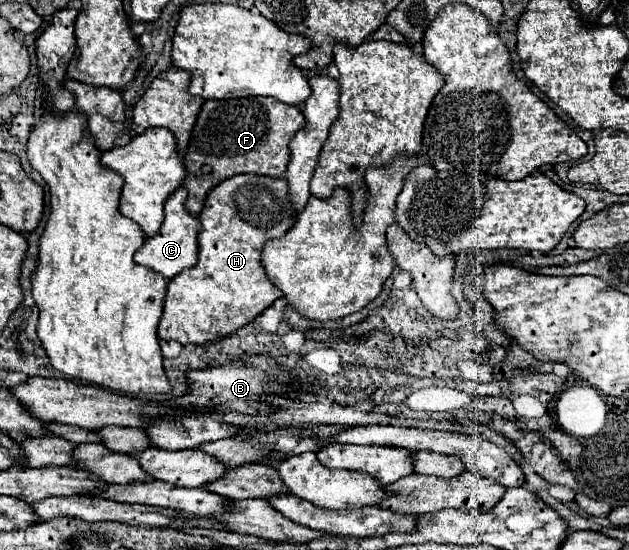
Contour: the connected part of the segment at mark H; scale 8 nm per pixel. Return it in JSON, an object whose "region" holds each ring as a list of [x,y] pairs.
{"region":[[[238,174],[220,182],[206,196],[204,208],[198,216],[202,226],[202,238],[198,236],[198,262],[196,266],[182,270],[168,282],[168,292],[164,296],[164,312],[162,322],[158,326],[160,340],[176,340],[182,346],[186,344],[204,344],[226,338],[234,334],[238,328],[248,324],[252,318],[260,314],[260,308],[268,308],[276,298],[280,298],[280,290],[268,280],[264,268],[260,264],[262,244],[270,238],[284,236],[286,230],[294,224],[294,214],[288,202],[288,188],[284,178],[264,178],[252,174]]]}

